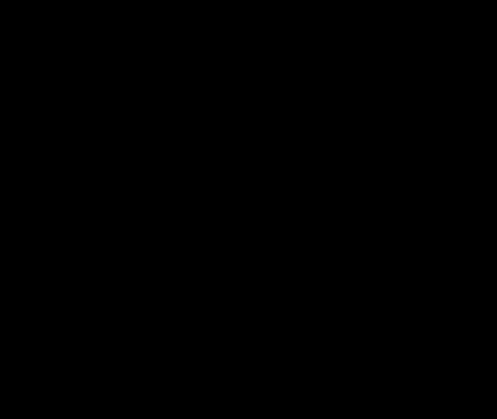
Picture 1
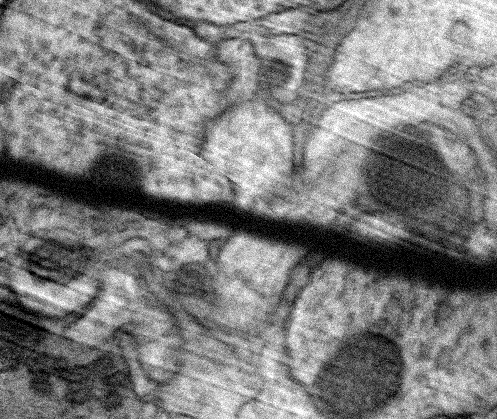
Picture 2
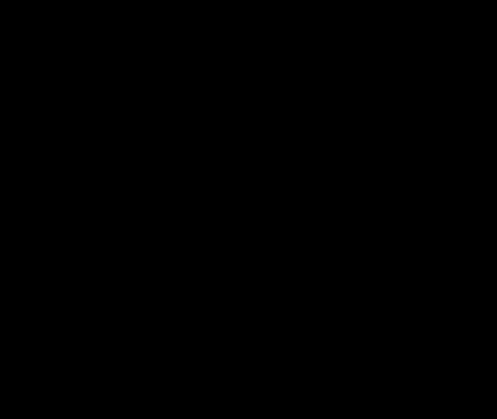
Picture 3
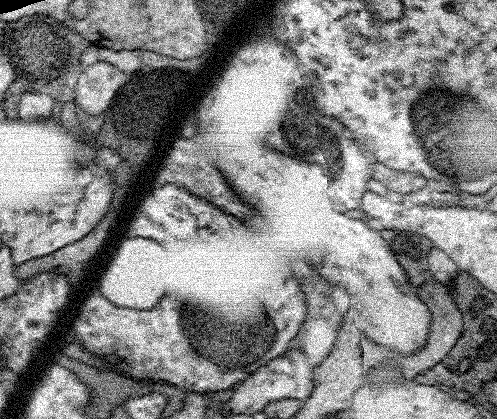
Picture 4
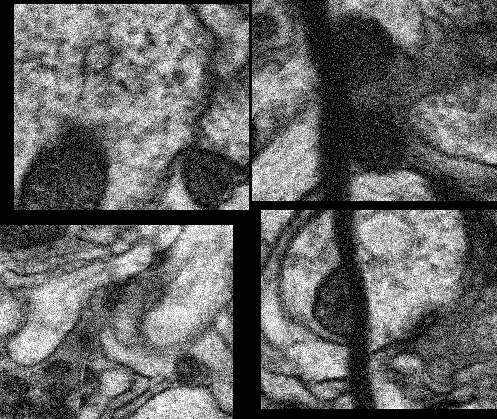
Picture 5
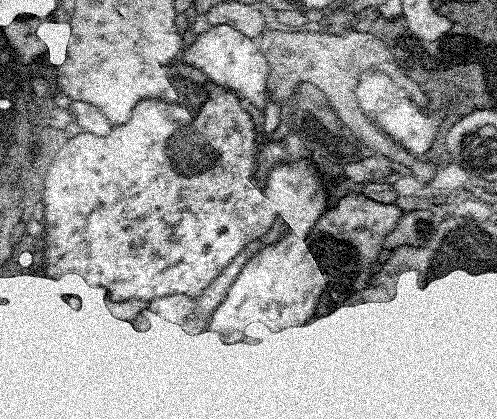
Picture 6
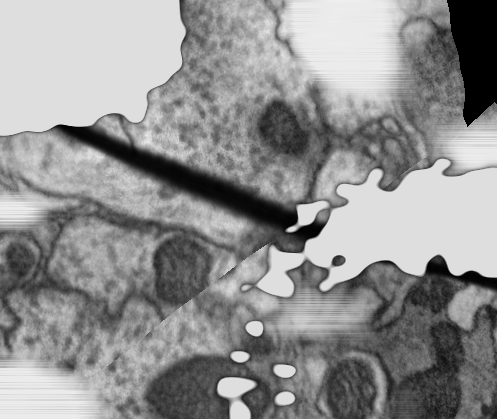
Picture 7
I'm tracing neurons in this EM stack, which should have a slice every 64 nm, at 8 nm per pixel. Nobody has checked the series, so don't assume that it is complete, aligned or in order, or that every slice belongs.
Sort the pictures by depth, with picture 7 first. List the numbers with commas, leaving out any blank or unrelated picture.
7, 6, 2, 5, 4

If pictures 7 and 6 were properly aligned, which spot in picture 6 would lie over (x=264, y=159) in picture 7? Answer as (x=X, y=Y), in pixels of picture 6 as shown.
(x=215, y=166)

